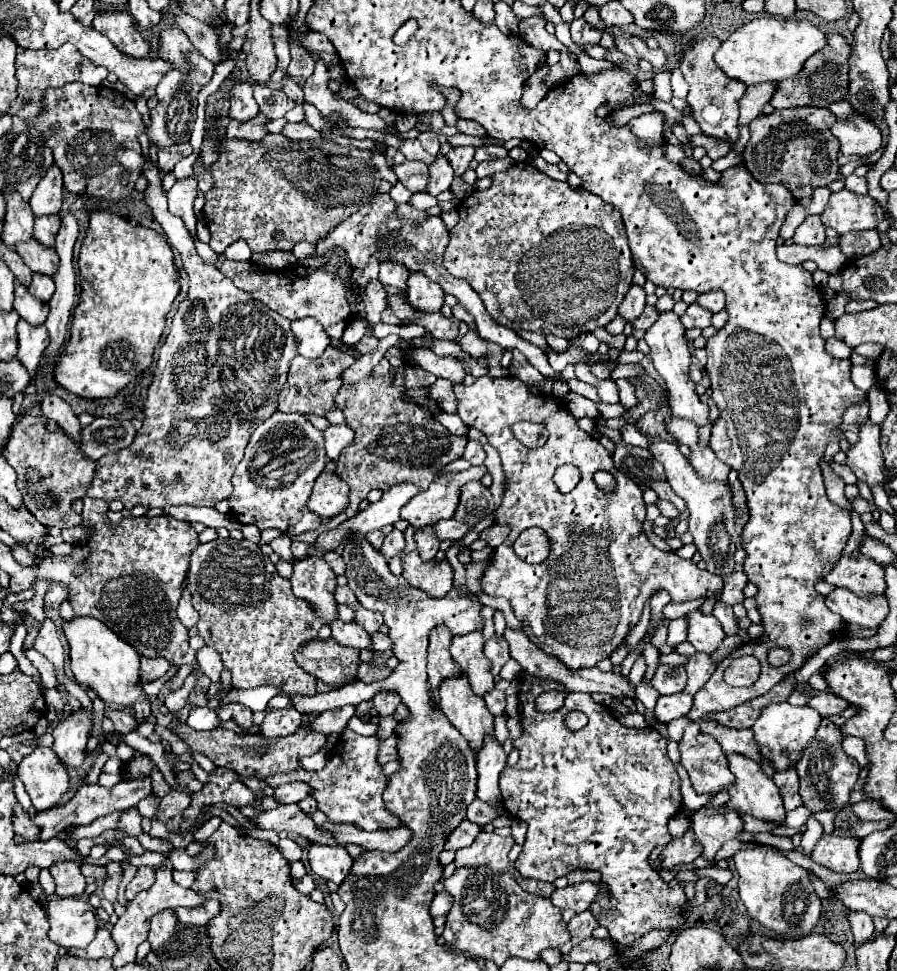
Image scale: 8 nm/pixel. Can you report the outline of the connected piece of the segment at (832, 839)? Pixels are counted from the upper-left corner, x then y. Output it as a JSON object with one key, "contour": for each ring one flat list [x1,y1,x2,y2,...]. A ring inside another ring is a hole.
{"contour":[[824,835,810,853,810,859,836,873,854,873,858,869,860,841,854,837]]}

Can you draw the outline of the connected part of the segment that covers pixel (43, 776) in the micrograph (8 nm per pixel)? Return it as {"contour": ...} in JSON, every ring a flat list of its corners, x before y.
{"contour":[[38,747,18,763,16,775,26,787,36,811,52,809,68,791,66,767,50,747]]}

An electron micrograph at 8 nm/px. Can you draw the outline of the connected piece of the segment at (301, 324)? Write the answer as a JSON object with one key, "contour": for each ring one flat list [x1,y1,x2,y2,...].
{"contour":[[300,319,292,323,292,329,296,331,296,339,300,341,300,355,308,359,318,359,324,349,330,345,330,339,326,337,322,325,316,319]]}

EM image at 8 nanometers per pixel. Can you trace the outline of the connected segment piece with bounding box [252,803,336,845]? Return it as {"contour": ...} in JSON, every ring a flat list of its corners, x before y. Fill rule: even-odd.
{"contour":[[296,803,280,805,280,807,270,809,270,811,260,811,252,819,252,823,258,829,272,829,276,833,280,833,282,829,290,831,290,833,298,833,312,843,322,843,322,845,336,843,326,833,320,833,320,829,316,829,314,821,304,811,300,811,300,807]]}

